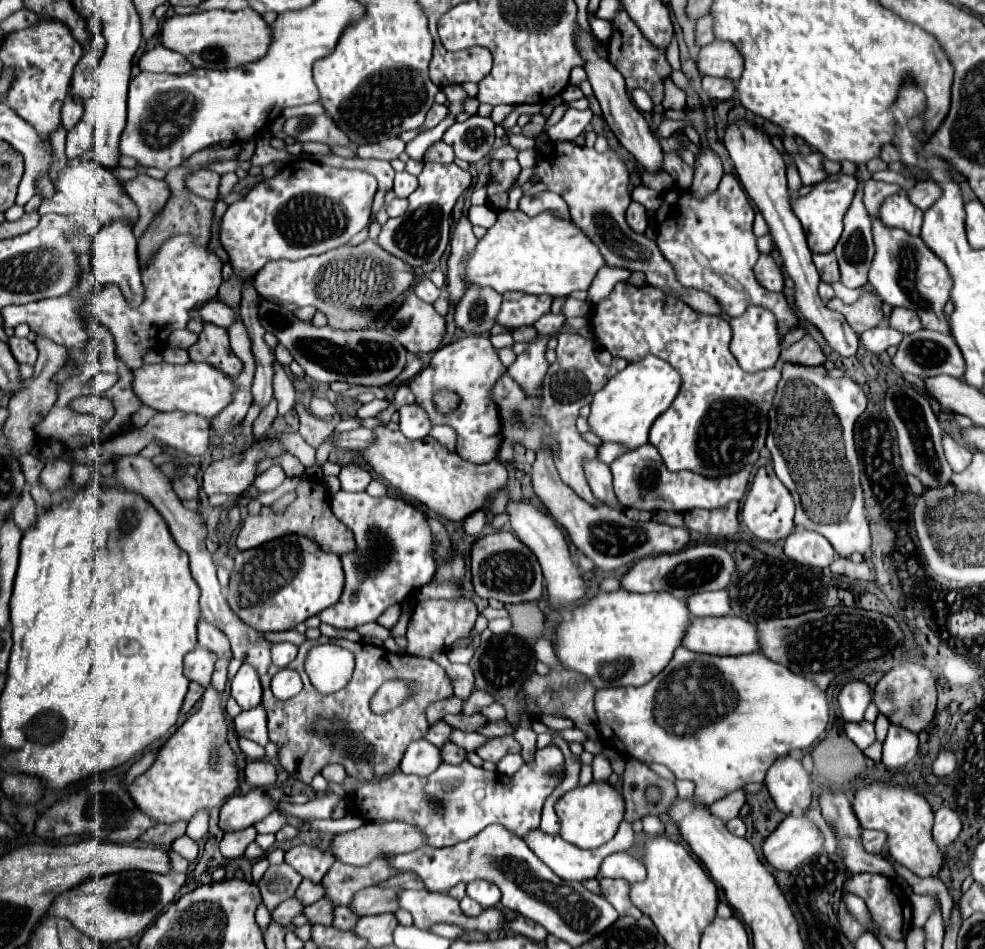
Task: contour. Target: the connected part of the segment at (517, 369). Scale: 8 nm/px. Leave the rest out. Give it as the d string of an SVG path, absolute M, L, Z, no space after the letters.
M535 336L531 348L525 354L519 354L517 360L509 366L507 374L521 386L527 396L541 396L543 378L549 368L545 360L545 344L549 336Z

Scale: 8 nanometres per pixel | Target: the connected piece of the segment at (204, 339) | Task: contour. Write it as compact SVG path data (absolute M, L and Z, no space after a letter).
M205 322L199 340L189 348L191 362L207 362L217 370L227 372L229 378L237 378L241 372L241 360L233 354L229 346L227 330Z

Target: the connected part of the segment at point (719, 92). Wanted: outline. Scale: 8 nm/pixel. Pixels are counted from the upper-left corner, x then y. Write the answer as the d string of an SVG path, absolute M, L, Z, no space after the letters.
M703 76L701 84L703 84L703 90L709 94L709 98L715 98L715 100L729 100L729 98L735 96L735 84L733 84L733 80Z

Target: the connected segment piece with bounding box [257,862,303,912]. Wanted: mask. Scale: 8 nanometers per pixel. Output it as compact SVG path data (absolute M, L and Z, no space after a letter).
M285 862L277 864L277 866L269 866L257 884L267 910L273 912L273 908L277 908L277 904L295 896L295 890L301 884L301 880L303 878L293 868L289 868L289 864L285 864Z

